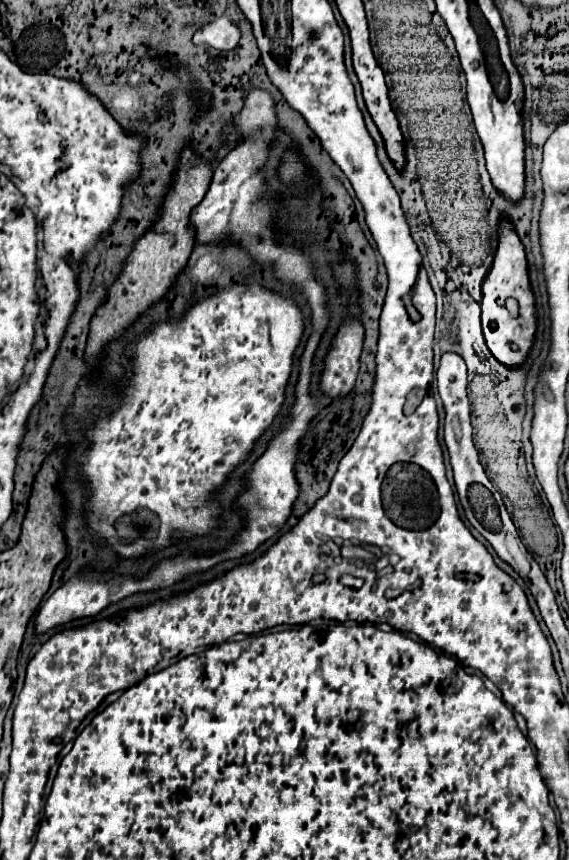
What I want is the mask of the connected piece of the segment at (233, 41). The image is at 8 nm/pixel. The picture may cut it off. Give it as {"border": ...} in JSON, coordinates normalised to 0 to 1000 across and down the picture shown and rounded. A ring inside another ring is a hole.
{"border":[[[388,19],[350,33],[339,42],[339,49],[364,51],[385,60],[402,60],[413,58],[413,53],[420,53],[420,44],[424,44],[424,35],[399,19]]]}

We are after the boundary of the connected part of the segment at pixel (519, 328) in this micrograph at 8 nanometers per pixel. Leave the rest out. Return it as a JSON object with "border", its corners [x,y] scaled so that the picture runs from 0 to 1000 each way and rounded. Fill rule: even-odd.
{"border":[[[884,260],[880,267],[888,272],[877,272],[877,288],[870,293],[866,312],[856,319],[856,326],[849,328],[849,386],[856,402],[863,412],[873,416],[884,426],[905,426],[912,428],[937,402],[940,386],[944,386],[944,360],[940,360],[940,344],[937,335],[930,328],[930,314],[926,314],[926,300],[923,300],[923,288],[909,272],[902,272],[895,260]],[[891,347],[905,347],[912,351],[912,365],[898,367],[895,360],[888,358]]]}

